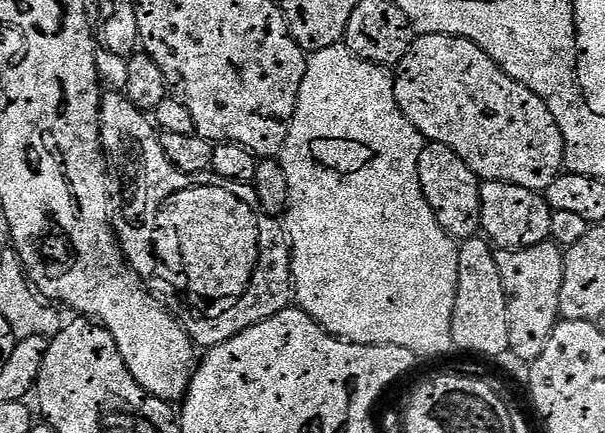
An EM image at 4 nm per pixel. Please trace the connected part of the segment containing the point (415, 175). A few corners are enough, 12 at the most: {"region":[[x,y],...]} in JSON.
{"region":[[305,59],[279,155],[296,305],[454,353],[458,243],[394,75]]}

